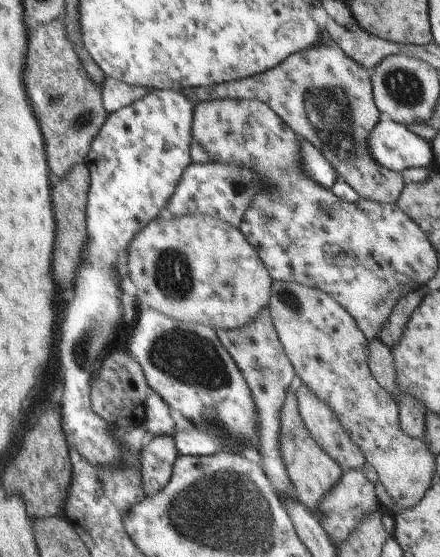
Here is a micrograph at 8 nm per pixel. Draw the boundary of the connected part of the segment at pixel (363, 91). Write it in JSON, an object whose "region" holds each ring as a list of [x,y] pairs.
{"region":[[[328,35],[318,46],[313,46],[306,51],[290,56],[280,66],[262,75],[251,76],[234,82],[221,83],[216,86],[186,88],[183,94],[198,105],[208,100],[261,100],[264,102],[288,127],[297,132],[298,137],[306,140],[316,149],[319,149],[329,164],[337,171],[337,179],[350,184],[360,197],[378,203],[396,204],[402,195],[406,184],[401,172],[395,172],[390,168],[379,164],[369,152],[369,136],[377,127],[382,113],[373,99],[372,75],[362,64],[347,56],[342,48]]]}

